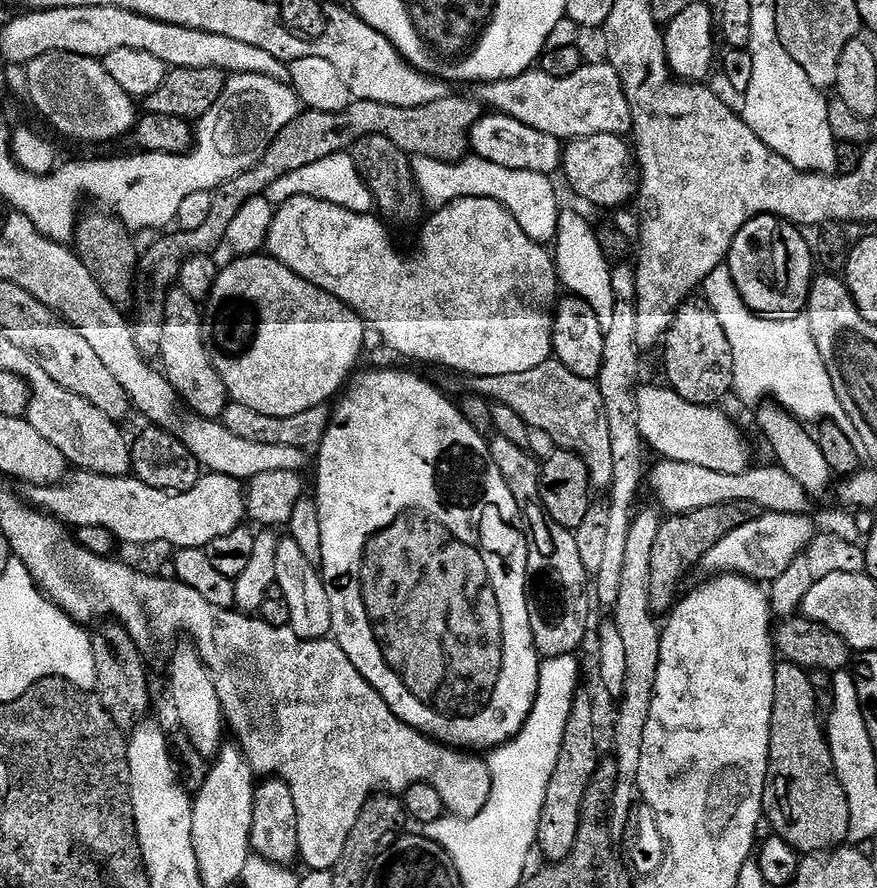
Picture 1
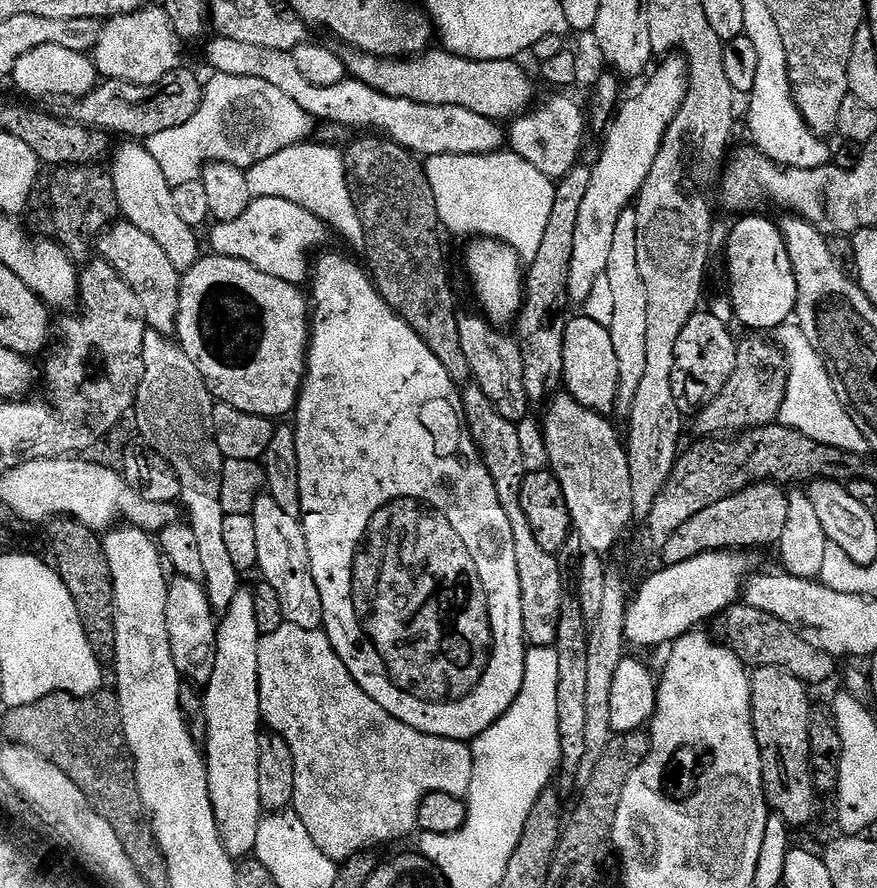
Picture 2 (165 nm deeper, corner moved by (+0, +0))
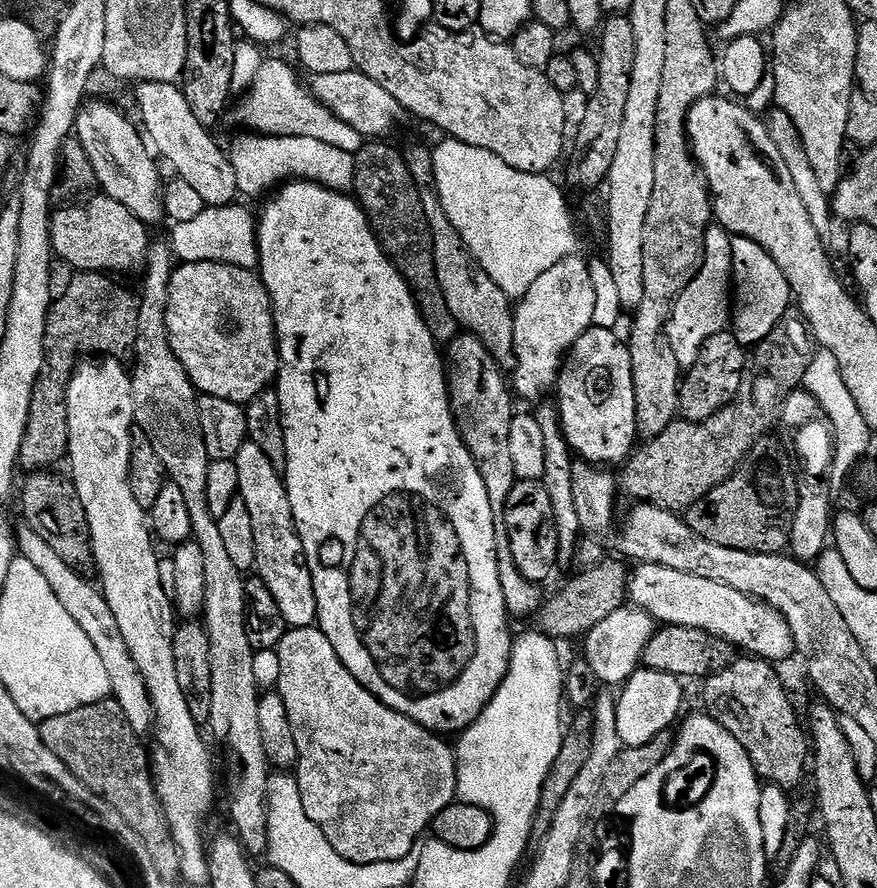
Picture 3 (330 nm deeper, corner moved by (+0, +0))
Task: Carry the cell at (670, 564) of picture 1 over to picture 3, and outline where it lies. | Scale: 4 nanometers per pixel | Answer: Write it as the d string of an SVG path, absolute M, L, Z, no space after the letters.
M772 439L759 440L729 480L688 509L686 519L694 534L706 538L706 542L747 552L780 554L789 547L799 502L797 473L788 472L784 465L788 456L783 446Z

